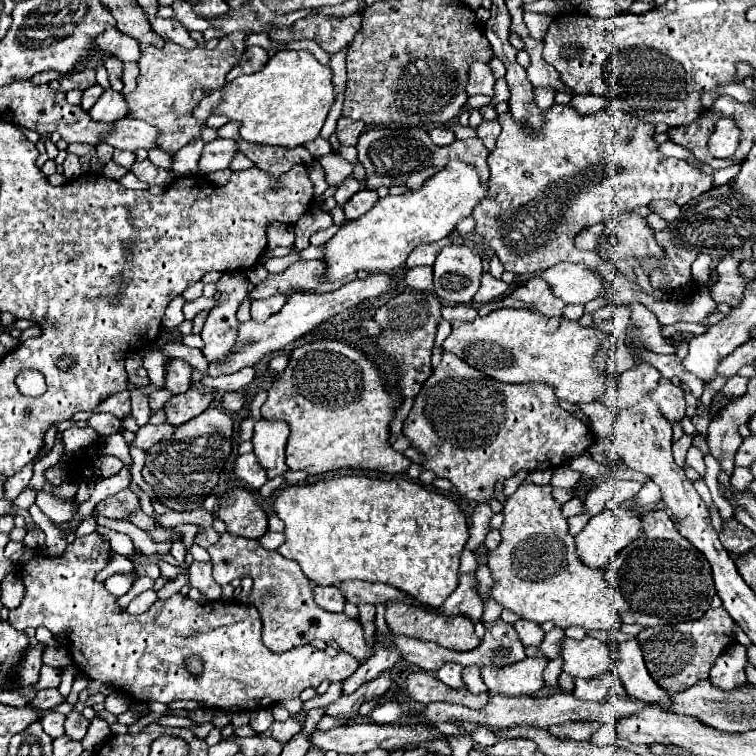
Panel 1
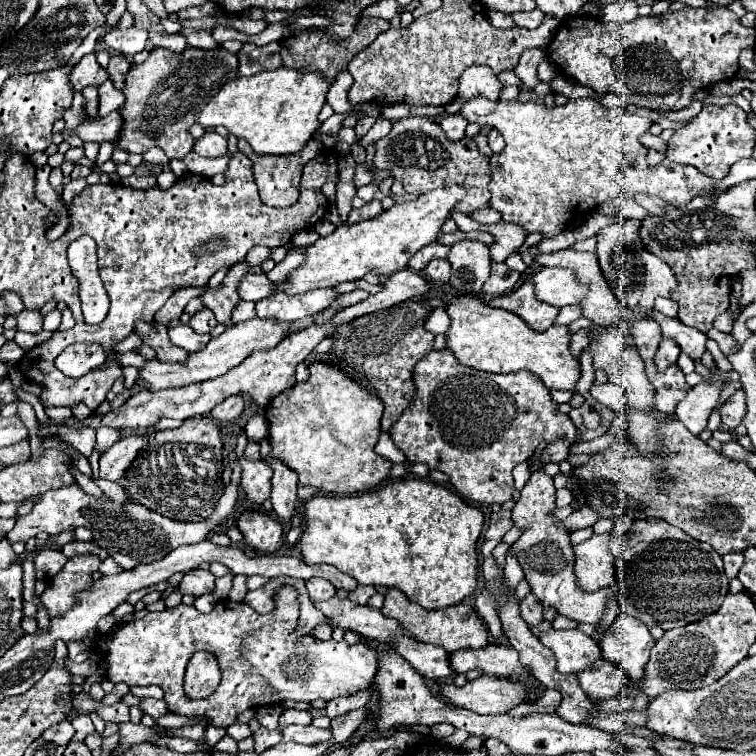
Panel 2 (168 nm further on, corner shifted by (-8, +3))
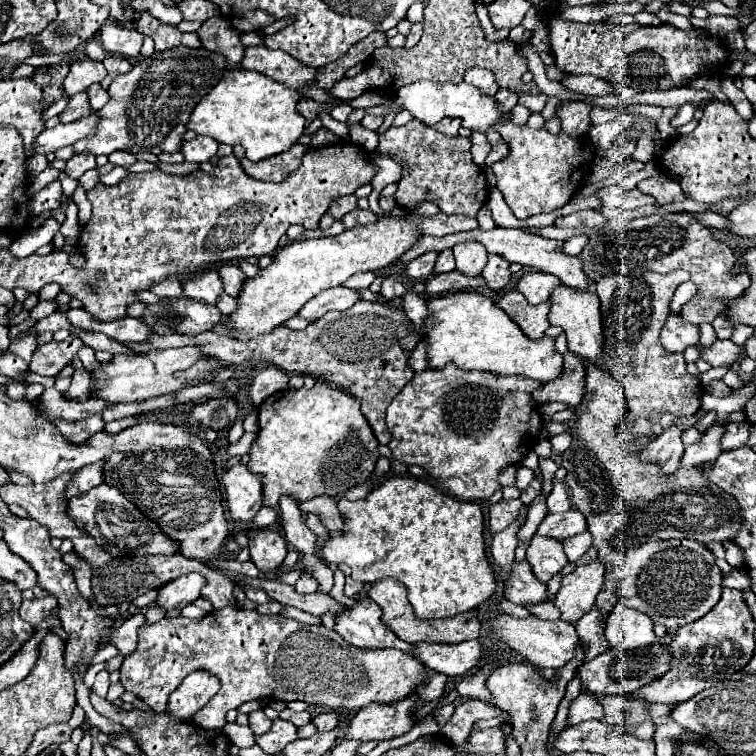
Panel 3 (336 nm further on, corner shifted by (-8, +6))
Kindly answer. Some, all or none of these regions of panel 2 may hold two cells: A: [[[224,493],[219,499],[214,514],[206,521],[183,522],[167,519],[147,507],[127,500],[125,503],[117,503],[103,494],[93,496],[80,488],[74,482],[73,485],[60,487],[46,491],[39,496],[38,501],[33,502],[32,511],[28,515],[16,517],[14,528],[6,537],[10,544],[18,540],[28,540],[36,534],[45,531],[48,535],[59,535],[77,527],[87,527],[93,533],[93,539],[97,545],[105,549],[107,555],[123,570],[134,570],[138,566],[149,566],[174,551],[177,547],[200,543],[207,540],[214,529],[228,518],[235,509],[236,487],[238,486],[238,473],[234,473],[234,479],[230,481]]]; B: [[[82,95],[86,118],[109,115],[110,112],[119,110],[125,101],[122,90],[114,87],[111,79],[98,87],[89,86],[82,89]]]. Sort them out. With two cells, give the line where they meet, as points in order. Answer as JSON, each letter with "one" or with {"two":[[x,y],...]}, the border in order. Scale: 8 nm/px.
{"A":"one","B":{"two":[[98,87],[97,101],[98,115]]}}

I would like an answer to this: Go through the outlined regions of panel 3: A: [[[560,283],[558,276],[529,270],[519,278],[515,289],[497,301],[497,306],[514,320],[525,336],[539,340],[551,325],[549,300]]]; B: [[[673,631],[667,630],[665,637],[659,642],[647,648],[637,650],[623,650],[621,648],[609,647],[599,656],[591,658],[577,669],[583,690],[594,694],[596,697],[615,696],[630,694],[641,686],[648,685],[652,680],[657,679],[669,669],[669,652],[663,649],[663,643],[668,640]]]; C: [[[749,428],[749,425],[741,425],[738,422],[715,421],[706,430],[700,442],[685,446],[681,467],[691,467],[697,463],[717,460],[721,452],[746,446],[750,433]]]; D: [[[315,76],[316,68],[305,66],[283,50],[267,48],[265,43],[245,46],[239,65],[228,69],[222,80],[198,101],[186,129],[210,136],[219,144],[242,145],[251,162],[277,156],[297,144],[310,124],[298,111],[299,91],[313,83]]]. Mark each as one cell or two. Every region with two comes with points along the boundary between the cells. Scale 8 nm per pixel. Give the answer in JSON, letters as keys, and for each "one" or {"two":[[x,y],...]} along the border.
{"A":{"two":[[515,289],[532,304],[548,301]]},"B":"one","C":{"two":[[727,421],[723,426],[723,435],[719,440],[721,451]]},"D":{"two":[[238,66],[260,71],[271,79],[275,79],[298,91]]}}

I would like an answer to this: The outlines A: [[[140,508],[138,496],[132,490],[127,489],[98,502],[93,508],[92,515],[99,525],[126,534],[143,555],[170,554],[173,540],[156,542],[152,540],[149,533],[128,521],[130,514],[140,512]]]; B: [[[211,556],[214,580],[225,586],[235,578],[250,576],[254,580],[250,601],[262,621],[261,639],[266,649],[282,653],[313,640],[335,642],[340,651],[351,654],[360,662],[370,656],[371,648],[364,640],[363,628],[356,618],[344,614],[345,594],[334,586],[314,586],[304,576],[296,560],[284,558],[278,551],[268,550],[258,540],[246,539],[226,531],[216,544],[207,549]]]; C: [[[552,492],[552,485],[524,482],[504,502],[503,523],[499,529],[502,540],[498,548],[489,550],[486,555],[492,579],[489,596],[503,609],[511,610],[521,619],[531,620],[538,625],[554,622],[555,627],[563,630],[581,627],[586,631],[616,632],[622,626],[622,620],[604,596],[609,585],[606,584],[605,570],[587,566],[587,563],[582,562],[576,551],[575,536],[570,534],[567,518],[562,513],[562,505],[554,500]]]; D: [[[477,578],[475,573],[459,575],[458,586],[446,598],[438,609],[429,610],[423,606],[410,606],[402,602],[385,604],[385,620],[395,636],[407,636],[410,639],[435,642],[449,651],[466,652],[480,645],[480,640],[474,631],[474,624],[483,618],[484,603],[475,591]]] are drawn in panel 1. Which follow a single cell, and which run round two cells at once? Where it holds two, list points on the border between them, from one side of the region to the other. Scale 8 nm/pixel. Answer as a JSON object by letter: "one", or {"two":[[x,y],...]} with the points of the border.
{"A":{"two":[[95,517],[101,515],[127,521]]},"B":{"two":[[314,586],[312,588],[313,599],[319,605],[328,611],[343,613]]},"C":"one","D":{"two":[[433,610],[444,616],[461,614],[474,623]]}}

